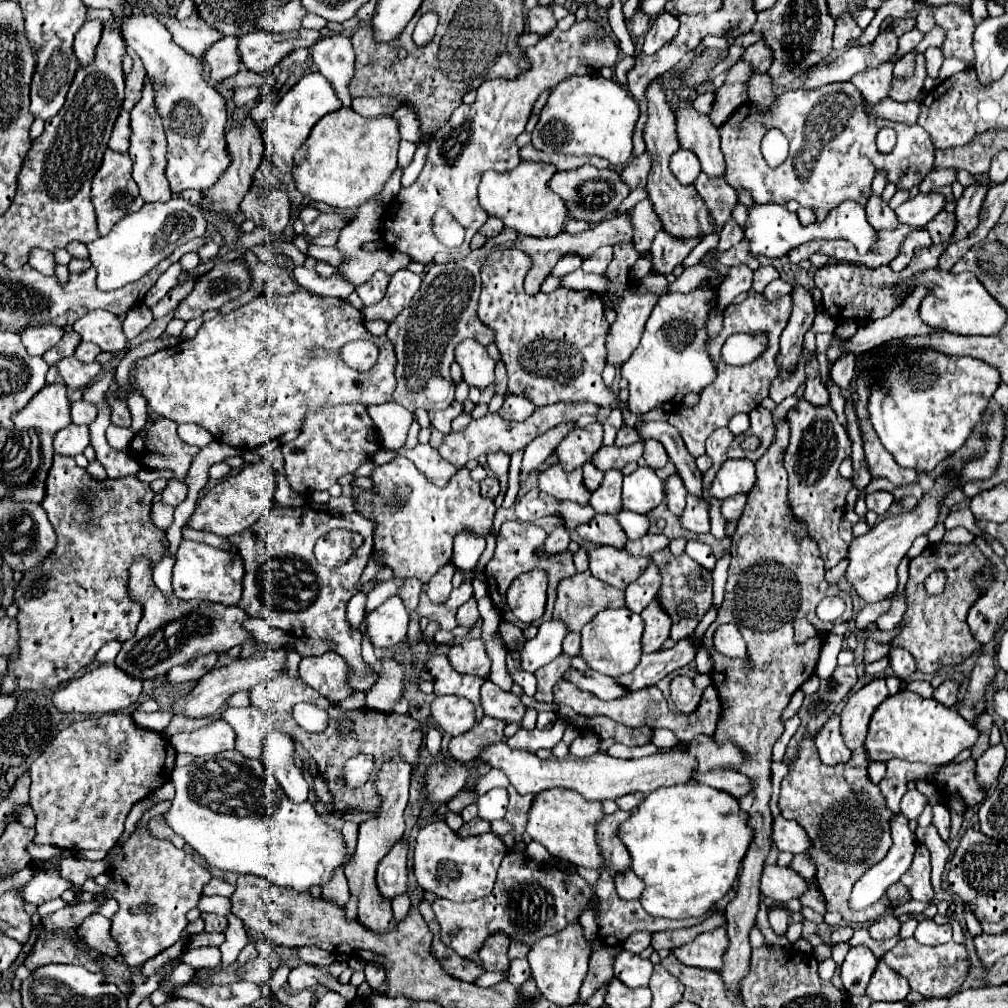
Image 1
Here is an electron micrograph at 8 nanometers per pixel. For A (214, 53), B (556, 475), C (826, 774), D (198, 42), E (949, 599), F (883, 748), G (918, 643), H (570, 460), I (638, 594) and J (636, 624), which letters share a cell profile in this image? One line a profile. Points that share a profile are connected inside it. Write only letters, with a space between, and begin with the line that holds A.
A
B
C
D
E G
F
H
I
J

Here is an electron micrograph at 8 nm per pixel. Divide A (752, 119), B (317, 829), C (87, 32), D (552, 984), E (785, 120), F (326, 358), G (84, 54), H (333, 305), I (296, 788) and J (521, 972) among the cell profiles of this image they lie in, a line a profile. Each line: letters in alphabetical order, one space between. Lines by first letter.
A E
B
C G
D
F H
I
J

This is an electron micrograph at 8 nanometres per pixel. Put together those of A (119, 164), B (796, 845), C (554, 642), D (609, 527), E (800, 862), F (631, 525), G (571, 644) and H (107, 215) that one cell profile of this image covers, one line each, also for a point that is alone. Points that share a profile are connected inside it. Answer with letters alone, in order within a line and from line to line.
A H
B
C
D
E
F
G

